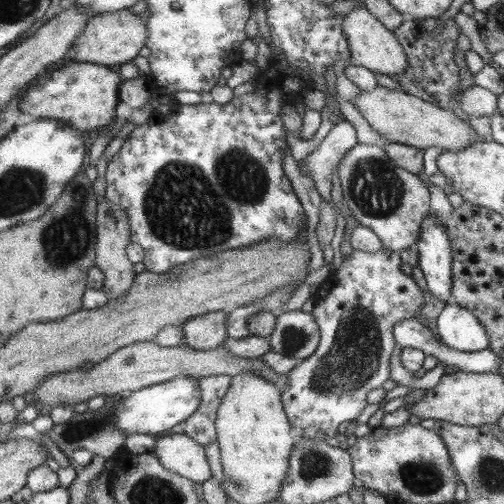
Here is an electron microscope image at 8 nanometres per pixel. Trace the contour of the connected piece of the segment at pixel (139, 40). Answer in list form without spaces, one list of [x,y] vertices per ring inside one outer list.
[[[123,9],[120,11],[101,13],[89,18],[86,26],[78,35],[76,42],[71,44],[71,49],[66,55],[66,61],[77,60],[79,62],[99,63],[105,67],[117,68],[119,65],[130,62],[137,52],[143,48],[148,40],[148,28],[146,22],[140,17]]]

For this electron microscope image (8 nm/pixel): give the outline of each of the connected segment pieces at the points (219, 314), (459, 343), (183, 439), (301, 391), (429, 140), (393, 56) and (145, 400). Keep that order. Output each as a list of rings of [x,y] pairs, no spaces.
[[[213,311],[191,317],[181,326],[181,345],[204,351],[217,348],[227,339],[226,323],[225,311]]]
[[[445,303],[434,320],[437,336],[445,346],[469,352],[487,349],[489,338],[478,317],[459,305]]]
[[[170,434],[156,439],[150,450],[159,463],[171,473],[191,479],[191,482],[205,482],[211,476],[203,448],[183,434]]]
[[[381,247],[375,253],[367,253],[353,249],[349,257],[329,272],[328,277],[316,288],[313,288],[313,306],[310,312],[319,329],[317,348],[307,358],[287,373],[288,384],[282,393],[283,407],[291,426],[299,433],[306,426],[314,425],[323,434],[335,436],[335,430],[341,422],[351,422],[365,408],[365,396],[369,390],[381,387],[389,379],[389,354],[393,350],[391,328],[395,322],[413,318],[417,310],[424,305],[423,292],[415,280],[405,276],[399,265],[399,251],[391,251]]]
[[[375,86],[371,90],[360,90],[351,102],[369,126],[386,142],[404,144],[424,151],[431,146],[440,146],[445,151],[463,150],[469,146],[474,132],[467,121],[457,117],[450,109],[443,109],[403,91]]]
[[[363,4],[347,12],[343,19],[343,30],[348,39],[349,64],[363,66],[371,72],[385,74],[391,78],[395,74],[401,74],[407,68],[406,54],[403,53],[402,45],[396,36],[383,27]]]
[[[179,376],[159,385],[152,385],[133,393],[127,393],[125,399],[118,399],[118,404],[114,407],[115,427],[127,436],[133,434],[157,435],[191,417],[191,414],[194,414],[200,406],[201,400],[198,380]]]

